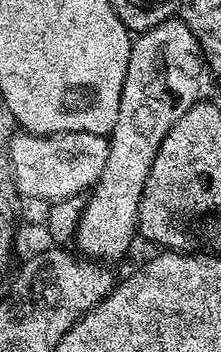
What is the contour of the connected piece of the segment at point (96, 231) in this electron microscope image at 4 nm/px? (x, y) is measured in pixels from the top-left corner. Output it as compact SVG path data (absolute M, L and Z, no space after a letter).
M179 18L171 20L163 20L158 26L154 26L148 32L139 33L133 39L132 53L130 54L130 62L126 66L126 82L122 86L122 98L118 102L118 122L114 122L114 130L108 136L108 153L106 154L106 166L102 166L102 174L100 181L93 184L90 189L90 195L86 202L86 210L82 210L82 222L78 222L78 230L76 231L76 239L74 248L79 255L101 262L113 262L112 260L120 260L132 248L132 239L137 239L138 229L136 227L136 219L138 218L138 206L140 205L140 195L146 186L146 178L150 174L150 166L154 162L154 154L158 154L158 146L162 146L162 138L166 138L166 134L174 126L174 122L178 122L178 118L182 118L182 114L186 114L186 110L190 110L201 99L200 96L200 68L202 72L202 57L200 55L200 47L194 38L194 34L190 34L190 26L186 26L184 21Z

